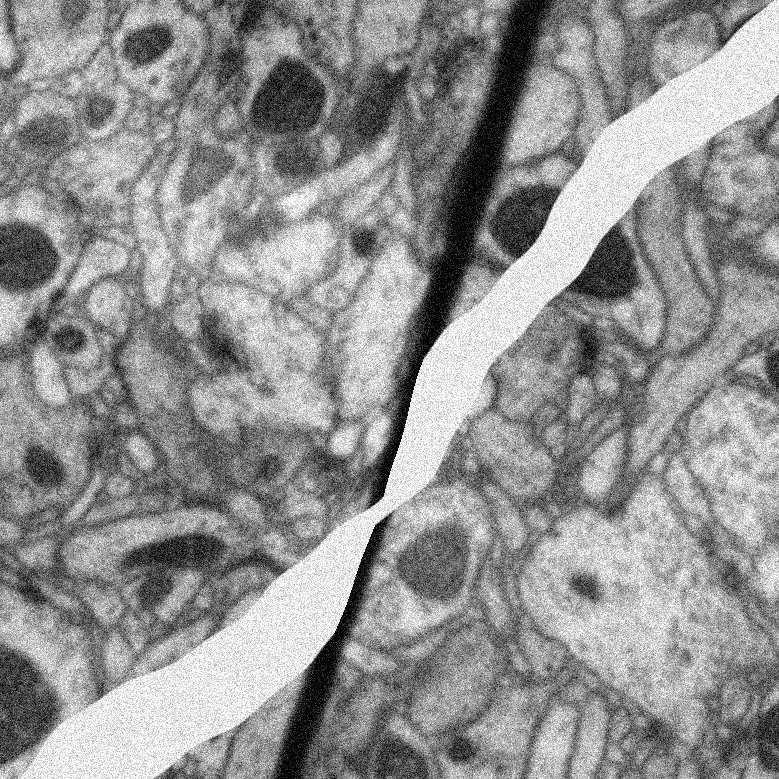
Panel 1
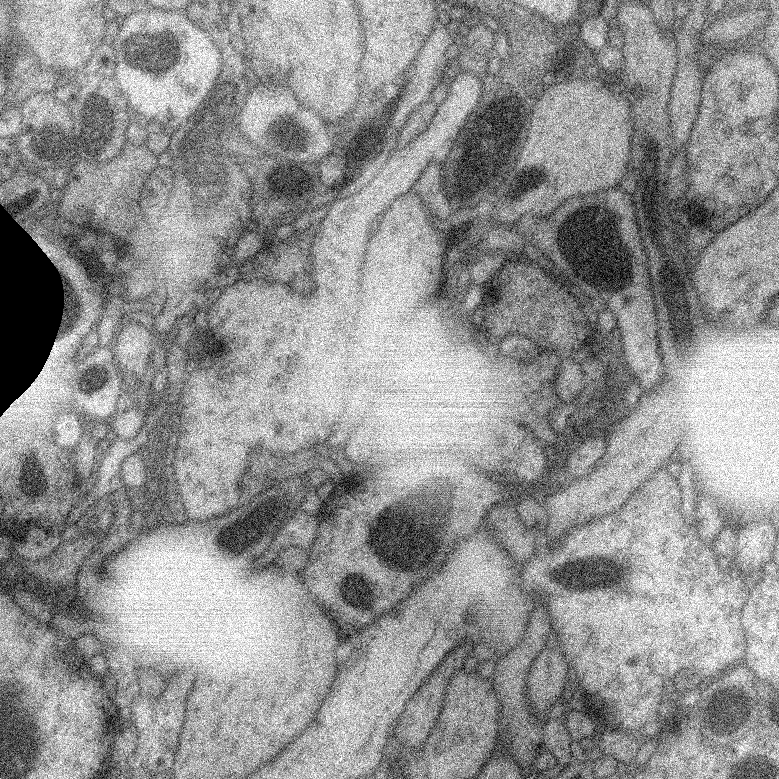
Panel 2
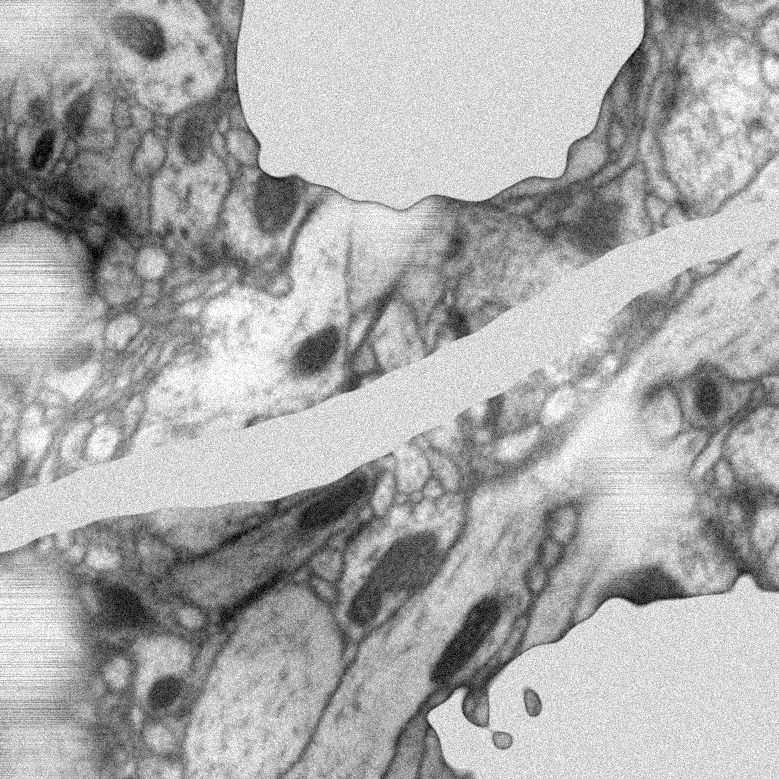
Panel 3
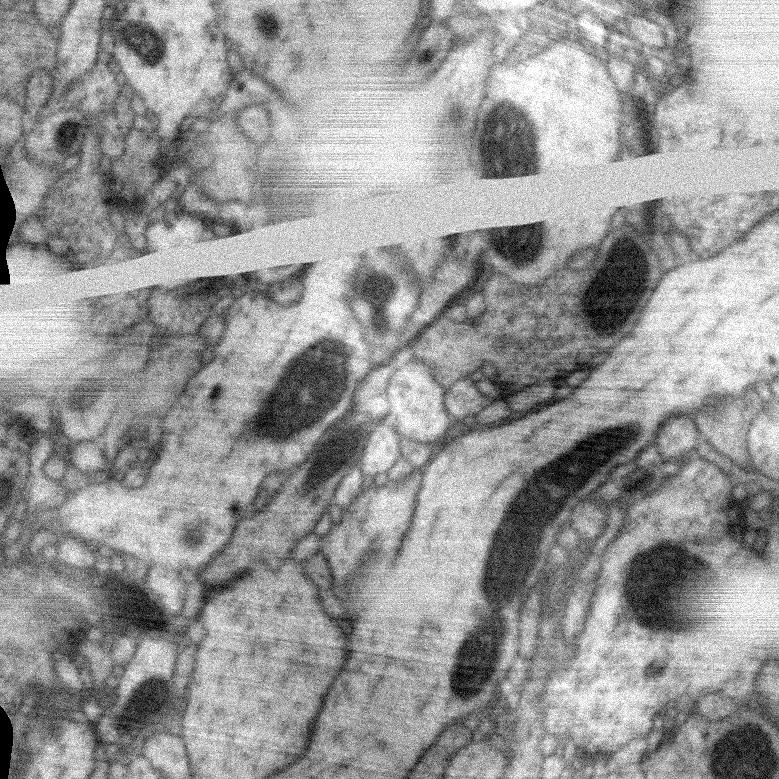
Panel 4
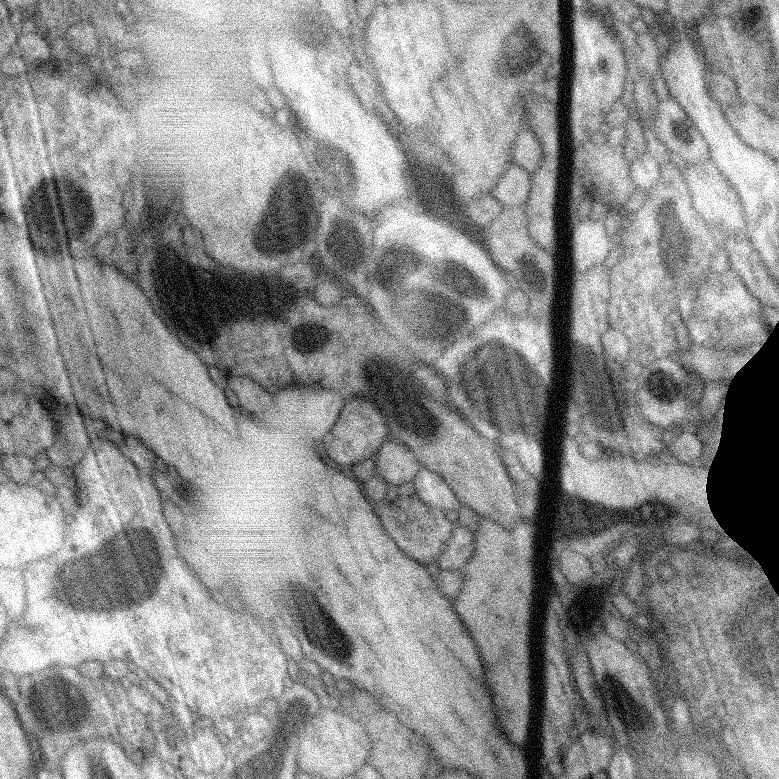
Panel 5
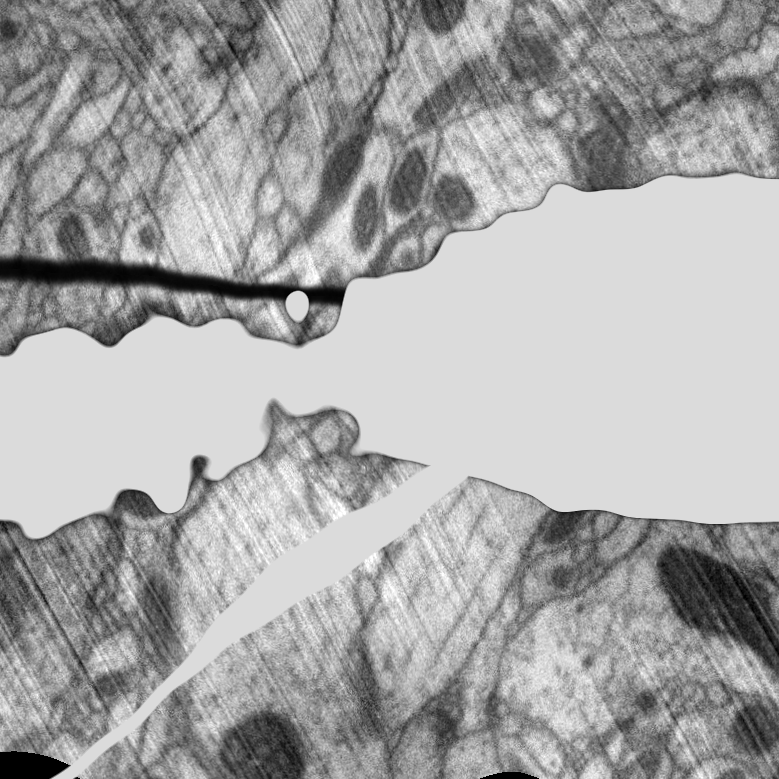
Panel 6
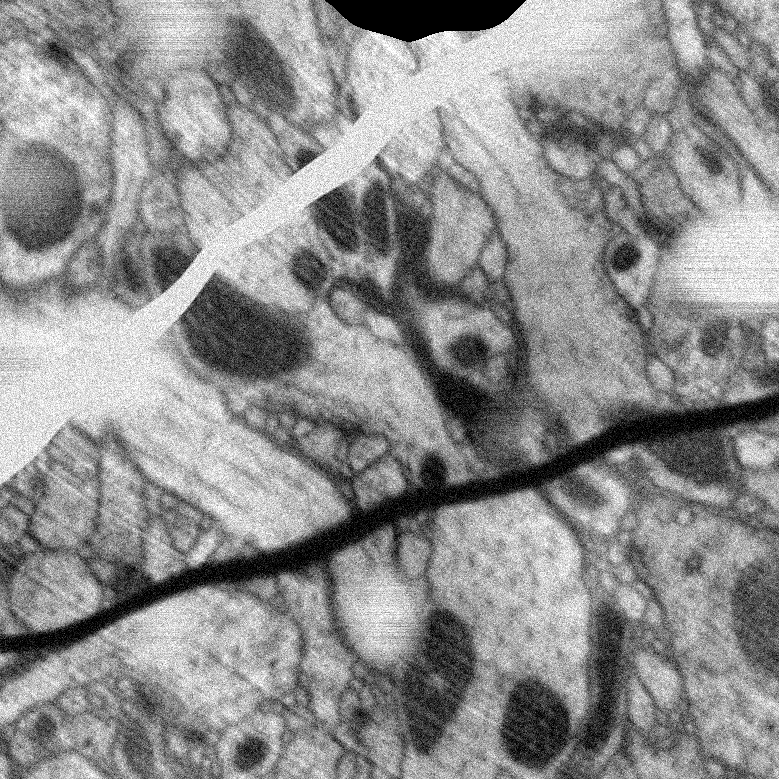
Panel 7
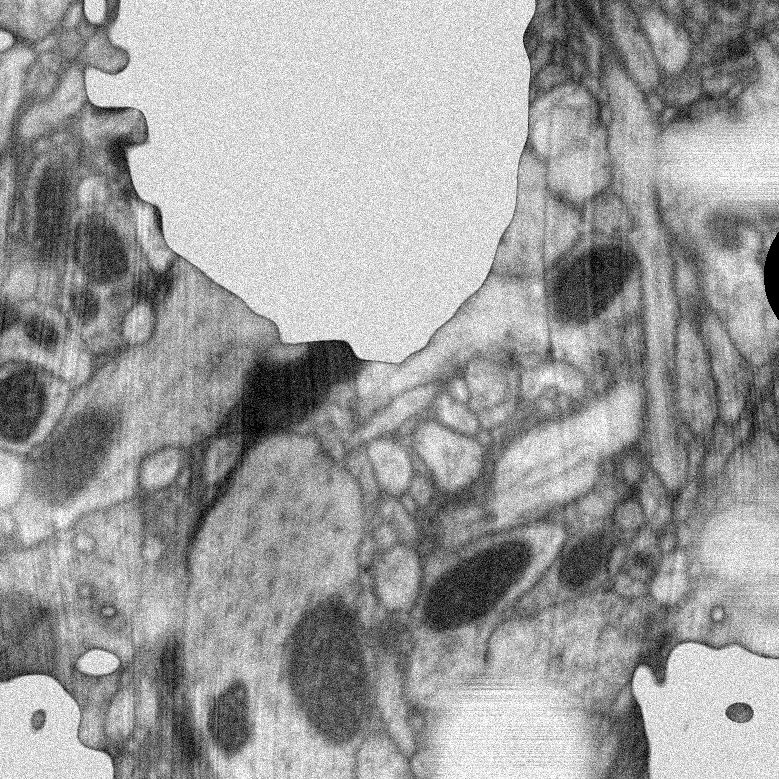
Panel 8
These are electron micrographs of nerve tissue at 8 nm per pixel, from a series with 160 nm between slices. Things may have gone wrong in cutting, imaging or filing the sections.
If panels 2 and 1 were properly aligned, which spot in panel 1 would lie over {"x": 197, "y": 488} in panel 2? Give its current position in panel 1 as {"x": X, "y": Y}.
{"x": 205, "y": 472}

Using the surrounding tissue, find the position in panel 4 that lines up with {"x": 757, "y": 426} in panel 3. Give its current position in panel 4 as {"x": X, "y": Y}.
{"x": 769, "y": 428}

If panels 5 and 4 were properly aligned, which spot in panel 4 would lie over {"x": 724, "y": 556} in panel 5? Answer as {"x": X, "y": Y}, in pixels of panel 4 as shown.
{"x": 20, "y": 574}

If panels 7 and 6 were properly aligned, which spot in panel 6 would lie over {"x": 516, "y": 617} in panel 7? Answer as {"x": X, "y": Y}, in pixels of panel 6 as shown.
{"x": 276, "y": 634}

